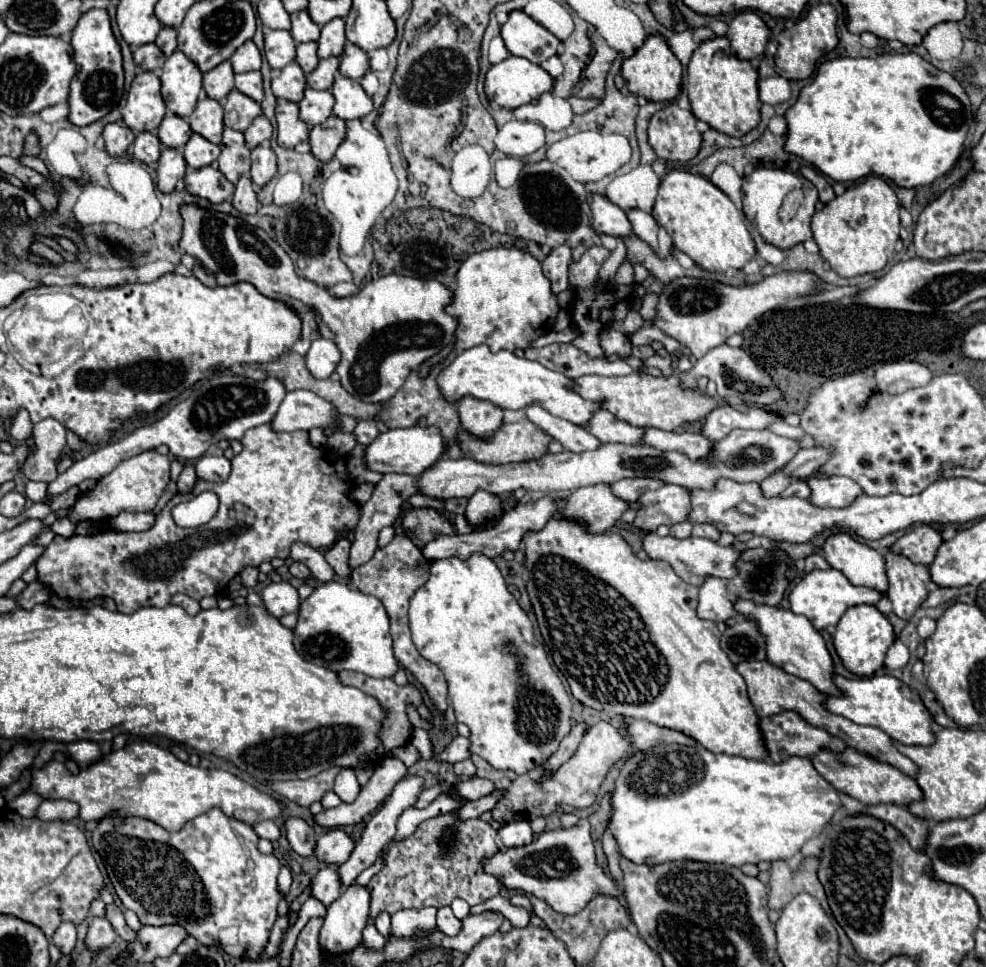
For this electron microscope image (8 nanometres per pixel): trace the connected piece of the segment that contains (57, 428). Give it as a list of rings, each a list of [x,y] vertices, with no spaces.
[[[44,418],[34,424],[34,452],[24,462],[24,476],[28,480],[52,482],[56,480],[56,462],[66,446],[66,430],[54,418]]]

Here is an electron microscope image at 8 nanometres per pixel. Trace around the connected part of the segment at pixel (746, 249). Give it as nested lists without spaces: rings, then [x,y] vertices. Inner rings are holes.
[[[670,170],[660,184],[658,198],[656,198],[656,204],[652,208],[652,218],[672,236],[674,248],[688,254],[704,270],[726,272],[728,268],[742,268],[756,254],[754,242],[752,242],[752,238],[744,226],[746,219],[742,210],[734,206],[732,200],[704,176],[698,176],[698,174],[692,174],[686,170]]]

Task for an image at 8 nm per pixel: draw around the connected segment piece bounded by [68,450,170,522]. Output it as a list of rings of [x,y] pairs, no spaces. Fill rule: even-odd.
[[[146,450],[138,456],[122,460],[110,474],[98,480],[94,490],[82,494],[70,512],[70,520],[102,520],[112,518],[118,512],[150,512],[160,498],[162,490],[170,482],[170,460],[156,450]]]

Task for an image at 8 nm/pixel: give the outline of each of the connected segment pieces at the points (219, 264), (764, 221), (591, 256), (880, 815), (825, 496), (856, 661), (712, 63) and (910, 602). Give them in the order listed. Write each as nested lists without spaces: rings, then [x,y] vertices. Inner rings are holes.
[[[182,204],[180,216],[184,220],[180,248],[186,254],[190,254],[192,258],[196,258],[196,262],[208,274],[212,274],[216,278],[218,286],[230,286],[236,282],[250,282],[264,296],[274,298],[274,300],[282,300],[290,308],[294,308],[296,312],[304,312],[304,310],[316,312],[316,322],[318,322],[320,334],[324,338],[332,340],[342,354],[342,360],[336,368],[336,374],[340,376],[342,388],[362,402],[370,402],[370,404],[388,402],[398,392],[398,388],[404,384],[406,376],[414,368],[418,368],[424,360],[432,358],[434,354],[438,354],[440,350],[444,350],[448,346],[448,342],[454,336],[454,330],[458,328],[458,320],[446,312],[446,306],[452,304],[452,290],[438,280],[428,280],[428,284],[426,284],[418,278],[390,274],[390,276],[370,280],[354,296],[332,298],[330,294],[326,294],[326,290],[322,286],[300,278],[294,272],[294,264],[292,264],[290,256],[262,228],[250,226],[242,218],[234,218],[230,214],[206,210],[206,208],[200,208],[196,204]]]
[[[766,164],[756,166],[754,172],[750,176],[746,176],[746,180],[744,180],[742,196],[742,208],[744,214],[746,214],[746,218],[758,228],[760,236],[766,242],[770,242],[770,244],[786,250],[786,248],[792,248],[792,246],[802,244],[802,242],[806,242],[806,240],[812,238],[810,218],[812,218],[814,208],[816,208],[816,202],[818,202],[818,192],[816,192],[816,188],[808,180],[802,182],[802,176],[800,174],[790,172],[790,170],[780,170],[780,168],[774,168],[774,166],[766,166]],[[800,186],[804,188],[804,212],[800,208],[798,214],[796,214],[796,218],[792,218],[788,222],[782,222],[778,218],[778,210],[782,206],[782,200],[784,200],[784,196],[790,190],[800,188]],[[802,214],[804,214],[804,222],[802,222]]]
[[[594,246],[590,250],[584,252],[584,256],[574,262],[570,266],[570,284],[576,286],[576,302],[574,302],[574,310],[572,310],[572,320],[576,322],[576,328],[580,332],[580,336],[572,342],[574,346],[578,346],[580,350],[584,350],[588,356],[602,356],[602,348],[600,348],[600,340],[598,340],[598,334],[600,330],[604,328],[602,322],[598,320],[600,316],[600,310],[606,308],[606,306],[612,306],[614,304],[614,298],[610,292],[600,292],[596,290],[596,282],[598,282],[598,270],[604,262],[604,258],[608,258],[610,252],[604,248],[604,246]]]
[[[878,804],[878,806],[866,806],[864,810],[860,810],[858,814],[870,814],[890,826],[894,826],[908,842],[910,846],[916,850],[920,850],[924,846],[924,840],[928,836],[928,822],[916,818],[912,812],[908,812],[908,808],[896,806],[896,804]]]
[[[830,476],[830,478],[810,478],[806,480],[812,488],[812,504],[820,508],[846,508],[858,496],[864,494],[860,484],[848,480],[846,476]]]
[[[858,604],[848,608],[840,618],[834,632],[834,646],[846,670],[850,670],[856,676],[874,676],[884,666],[886,650],[890,648],[894,638],[896,636],[894,636],[892,624],[876,606]]]
[[[710,38],[694,50],[688,64],[686,94],[692,114],[722,134],[744,136],[760,122],[758,70],[748,60],[740,60],[732,54],[728,38]]]
[[[892,550],[884,556],[888,574],[888,598],[894,604],[894,614],[908,620],[914,610],[926,600],[930,570],[924,564],[912,564],[906,556]]]

